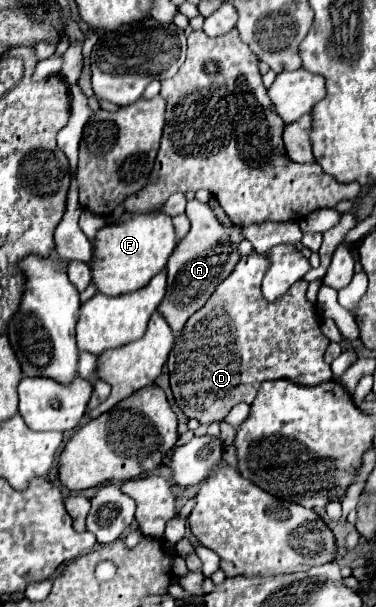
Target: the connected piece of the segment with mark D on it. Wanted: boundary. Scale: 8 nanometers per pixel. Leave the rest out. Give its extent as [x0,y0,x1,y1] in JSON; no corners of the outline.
[168,254,332,424]

